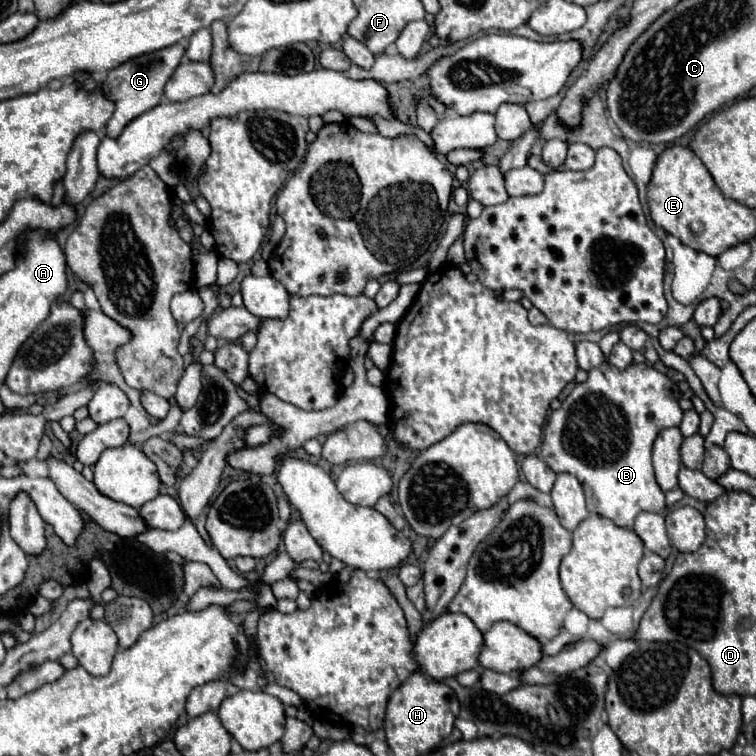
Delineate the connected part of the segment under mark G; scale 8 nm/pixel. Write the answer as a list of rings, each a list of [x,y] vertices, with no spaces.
[[[173,44],[167,48],[161,48],[157,52],[133,58],[121,66],[117,66],[115,70],[111,70],[103,82],[103,92],[115,102],[115,112],[111,116],[111,120],[107,122],[107,136],[117,138],[123,128],[137,116],[141,116],[143,112],[155,108],[161,98],[163,98],[163,86],[167,84],[167,80],[173,76],[175,68],[179,66],[179,62],[183,60],[185,48],[181,44]]]

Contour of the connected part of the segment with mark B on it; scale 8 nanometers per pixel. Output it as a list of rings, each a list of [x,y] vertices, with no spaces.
[[[603,362],[599,368],[593,368],[589,372],[589,378],[585,382],[575,384],[575,388],[563,400],[561,408],[551,412],[543,432],[541,458],[551,470],[577,476],[585,490],[589,512],[605,516],[621,528],[633,528],[633,520],[639,512],[665,510],[665,494],[657,486],[651,466],[651,448],[661,430],[681,424],[683,410],[679,408],[677,396],[681,398],[679,386],[665,374],[657,372],[649,362],[631,364],[625,370]]]

